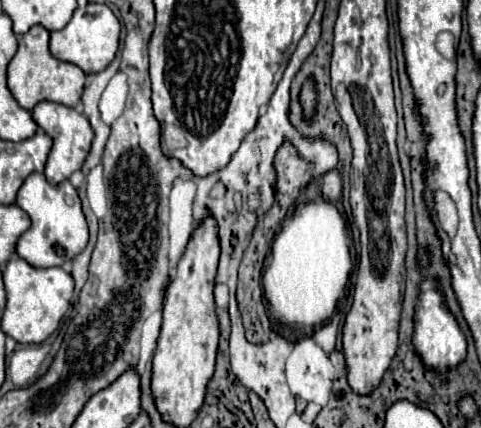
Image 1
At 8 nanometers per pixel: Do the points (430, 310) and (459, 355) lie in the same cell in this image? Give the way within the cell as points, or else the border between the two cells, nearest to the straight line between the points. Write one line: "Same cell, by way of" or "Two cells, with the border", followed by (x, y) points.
Same cell, by way of (441, 334)

